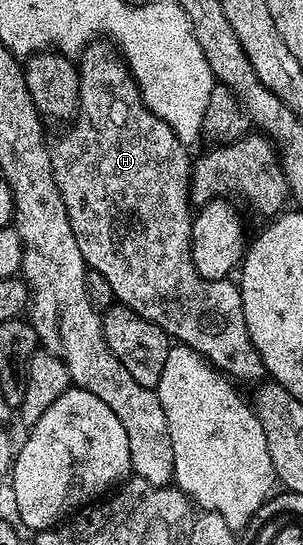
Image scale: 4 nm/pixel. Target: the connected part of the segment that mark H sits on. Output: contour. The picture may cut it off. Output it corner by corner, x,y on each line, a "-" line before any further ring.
96,40
87,45
82,54
78,55
77,69
79,72
79,113
75,115
67,128
71,130
65,131
56,142
53,142
51,163
53,164
55,183
61,192
65,212
69,216
69,224
75,233
77,248
81,248
81,256
87,261
90,269
101,272
101,276
105,276
105,280
109,280
109,288
113,288
115,301
118,305
130,306
133,312
137,312
137,316
157,324
157,328
165,331
168,339
187,346
190,350
197,351
201,357
206,358
220,374
228,379
234,380
236,383
255,381
258,383
265,374
263,361
249,336
249,328
245,324
245,308
238,285
227,278
205,280
193,264
193,256
191,255
191,220
193,217
191,168
193,158
192,155
187,155
188,147
175,135
173,128
169,128
169,124
165,124
165,120
158,118
155,111
147,107
146,101
139,94
137,79
131,75
130,70
121,61
118,49
110,41

